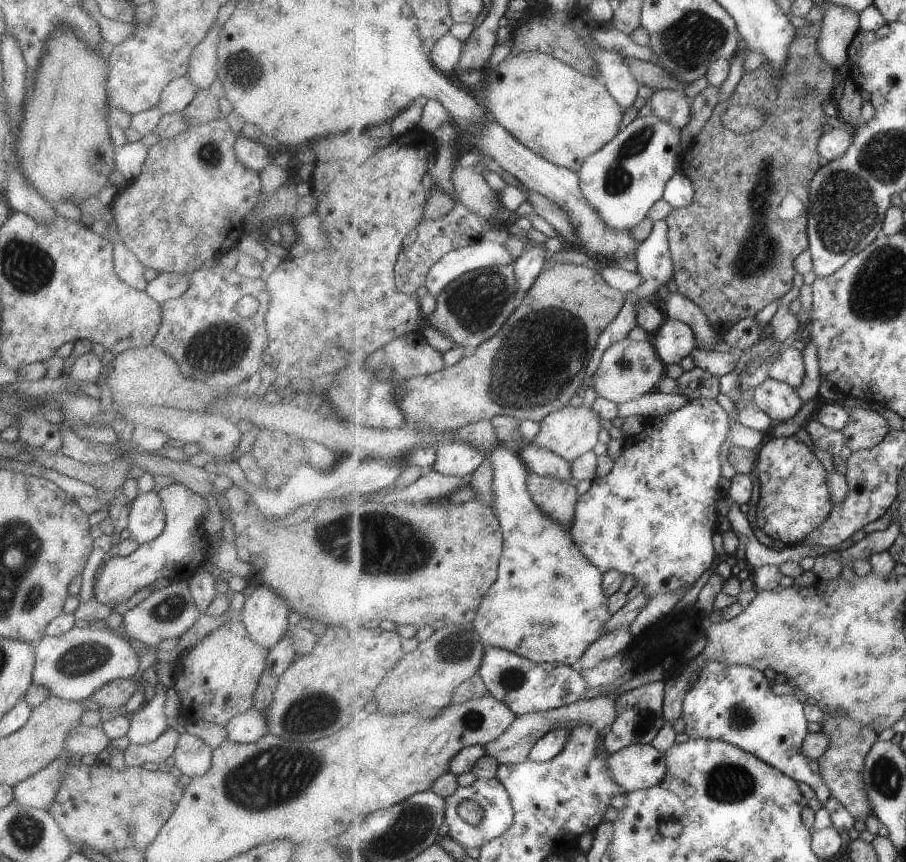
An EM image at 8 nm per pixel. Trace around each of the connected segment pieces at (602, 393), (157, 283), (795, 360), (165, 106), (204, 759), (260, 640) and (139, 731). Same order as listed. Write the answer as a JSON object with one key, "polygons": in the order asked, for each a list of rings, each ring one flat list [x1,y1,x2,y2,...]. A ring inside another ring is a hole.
{"polygons":[[[652,337,642,342,624,338,616,342,594,374,593,389,599,398,612,400,619,405,634,401,646,394,657,391,667,374,667,365,659,356]],[[178,272,159,273,157,278,147,282,146,294,160,305,179,298,190,286,190,274]],[[794,346,780,350,772,358,768,372,771,379,786,382,796,389,800,388,807,378,805,353,794,348]],[[188,76,176,78,166,84,166,87,162,90,158,110,163,115,183,112,188,104,194,100,198,92,198,88,192,84,192,80]],[[182,733,170,761,182,774,190,777,204,776,212,766,213,750,204,740]],[[259,586,246,598,240,620,258,646,270,650,289,630,291,610,272,588]],[[158,682,153,699,146,701,137,711,130,714,131,724,127,736,132,744,146,745,155,742,168,730,164,713,167,691,168,688]]]}

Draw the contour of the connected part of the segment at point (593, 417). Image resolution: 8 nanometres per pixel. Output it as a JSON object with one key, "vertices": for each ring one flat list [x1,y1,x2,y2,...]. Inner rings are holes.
{"vertices":[[569,405,567,408,547,416,541,423,541,431,533,440,533,443,573,463,580,456,584,456,584,454,591,452,598,446,602,428,598,413,594,409,590,410,588,406,583,405,578,408]]}

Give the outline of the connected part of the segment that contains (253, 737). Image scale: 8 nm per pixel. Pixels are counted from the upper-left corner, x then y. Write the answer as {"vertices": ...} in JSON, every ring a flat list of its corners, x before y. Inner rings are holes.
{"vertices":[[250,708,244,714,232,718,226,727,227,739,232,742,248,744,257,742,268,733,266,714]]}

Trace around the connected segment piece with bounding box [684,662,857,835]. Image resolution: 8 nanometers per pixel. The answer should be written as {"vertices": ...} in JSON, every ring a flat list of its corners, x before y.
{"vertices":[[710,662,685,700,686,732,690,738,719,739,740,746,742,750,756,754,770,766,782,770,786,776,800,783,808,782,816,788,822,804,832,812,832,827,848,834,855,828,856,818,834,797,834,792,822,776,819,760,808,760,802,752,804,740,810,736,810,720,805,710,807,704,800,702,796,694,775,694,773,688,772,681,762,670,749,665]]}

